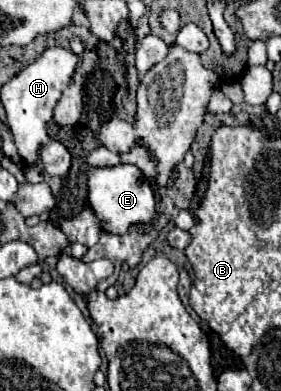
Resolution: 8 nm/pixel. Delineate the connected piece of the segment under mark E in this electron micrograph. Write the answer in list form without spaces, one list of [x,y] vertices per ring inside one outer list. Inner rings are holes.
[[[135,165],[89,169],[89,205],[99,217],[99,225],[111,233],[123,233],[135,221],[149,221],[155,215],[155,197],[149,181]]]

